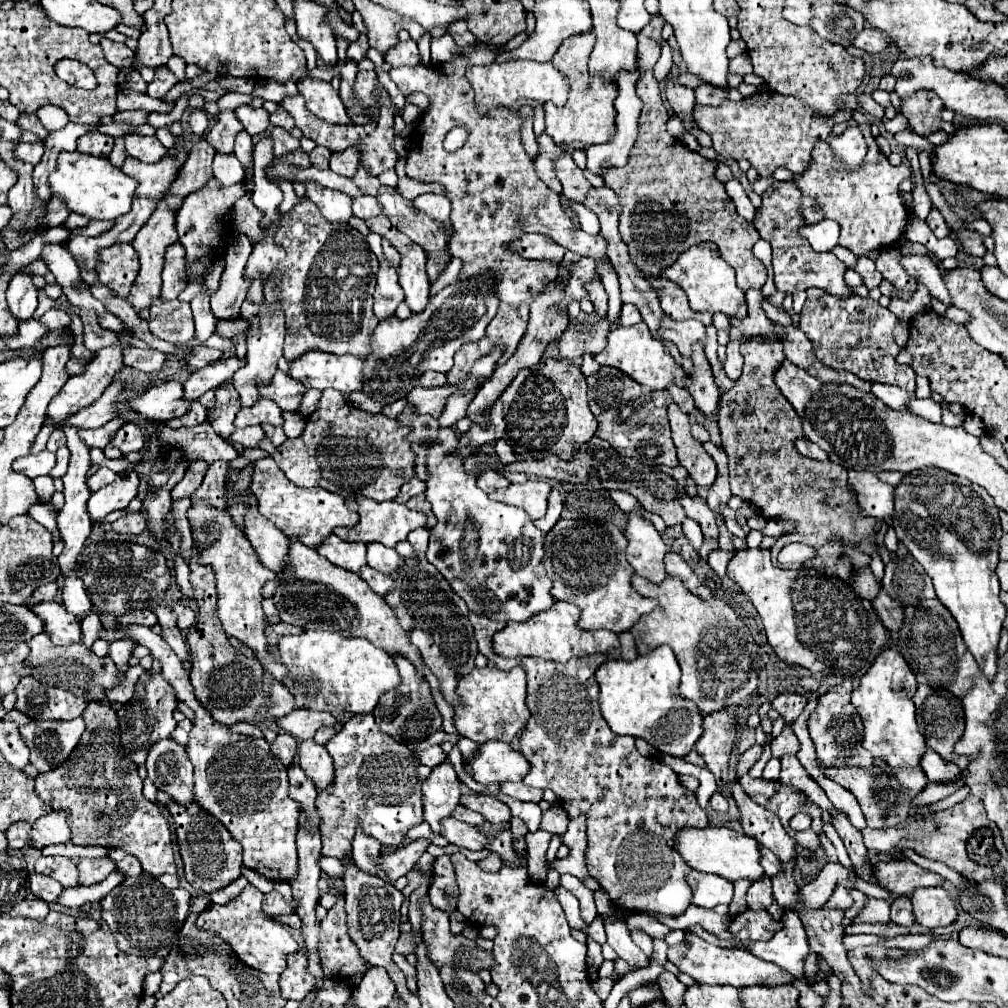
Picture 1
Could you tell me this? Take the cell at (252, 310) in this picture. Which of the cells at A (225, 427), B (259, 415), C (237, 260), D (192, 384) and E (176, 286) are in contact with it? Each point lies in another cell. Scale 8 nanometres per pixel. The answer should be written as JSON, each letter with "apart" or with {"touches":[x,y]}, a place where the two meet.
{"A":{"touches":[237,392]},"B":{"touches":[250,405]},"C":{"touches":[240,306]},"D":{"touches":[239,368]},"E":"apart"}

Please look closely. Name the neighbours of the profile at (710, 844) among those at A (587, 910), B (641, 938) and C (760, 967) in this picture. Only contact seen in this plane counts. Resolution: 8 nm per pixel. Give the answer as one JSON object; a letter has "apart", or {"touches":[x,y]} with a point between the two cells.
{"A":"apart","B":"apart","C":"apart"}

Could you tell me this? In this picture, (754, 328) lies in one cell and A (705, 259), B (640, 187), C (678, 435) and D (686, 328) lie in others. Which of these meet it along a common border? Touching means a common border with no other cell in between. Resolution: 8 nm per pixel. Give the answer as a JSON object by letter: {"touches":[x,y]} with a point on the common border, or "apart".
{"A":{"touches":[746,308]},"B":{"touches":[753,287]},"C":"apart","D":"apart"}

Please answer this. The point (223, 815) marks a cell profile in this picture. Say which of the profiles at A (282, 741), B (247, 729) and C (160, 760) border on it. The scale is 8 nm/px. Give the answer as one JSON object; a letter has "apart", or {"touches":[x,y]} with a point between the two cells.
{"A":{"touches":[277,757]},"B":{"touches":[243,734]},"C":{"touches":[193,770]}}

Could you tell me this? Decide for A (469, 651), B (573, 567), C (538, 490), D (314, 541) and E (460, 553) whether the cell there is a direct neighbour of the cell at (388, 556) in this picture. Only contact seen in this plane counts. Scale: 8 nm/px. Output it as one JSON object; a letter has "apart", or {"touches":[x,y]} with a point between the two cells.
{"A":{"touches":[399,566]},"B":"apart","C":"apart","D":"apart","E":"apart"}

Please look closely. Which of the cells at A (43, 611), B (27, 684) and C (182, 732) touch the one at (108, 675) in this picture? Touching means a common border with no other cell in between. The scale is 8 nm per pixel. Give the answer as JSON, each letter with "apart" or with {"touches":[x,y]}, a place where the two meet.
{"A":{"touches":[58,644]},"B":{"touches":[43,681]},"C":"apart"}

